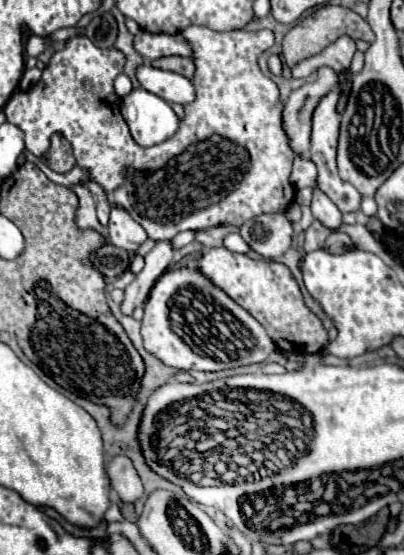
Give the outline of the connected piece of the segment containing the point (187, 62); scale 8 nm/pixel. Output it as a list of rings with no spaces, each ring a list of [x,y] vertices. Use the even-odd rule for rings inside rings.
[[[162,57],[162,59],[154,59],[152,65],[158,67],[158,69],[180,73],[180,75],[184,75],[188,79],[192,79],[192,75],[196,71],[194,61],[192,59],[186,59],[186,57]]]

